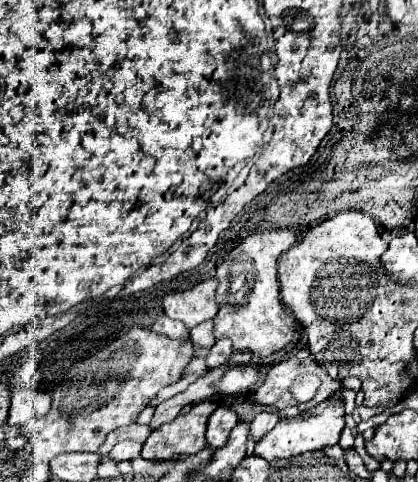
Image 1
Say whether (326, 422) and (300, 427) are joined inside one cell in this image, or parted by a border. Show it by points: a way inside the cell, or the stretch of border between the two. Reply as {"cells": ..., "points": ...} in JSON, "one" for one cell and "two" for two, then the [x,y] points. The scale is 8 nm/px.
{"cells":"one","points":[[313,428]]}

